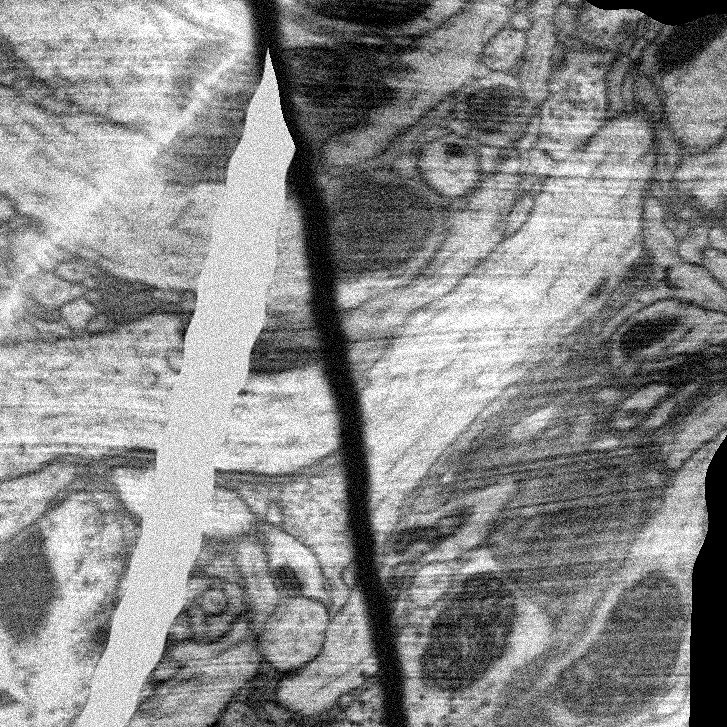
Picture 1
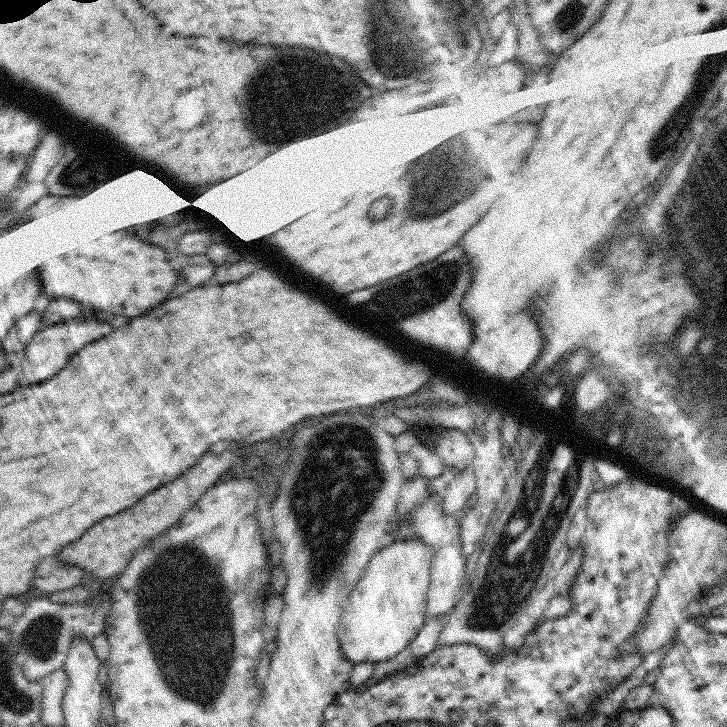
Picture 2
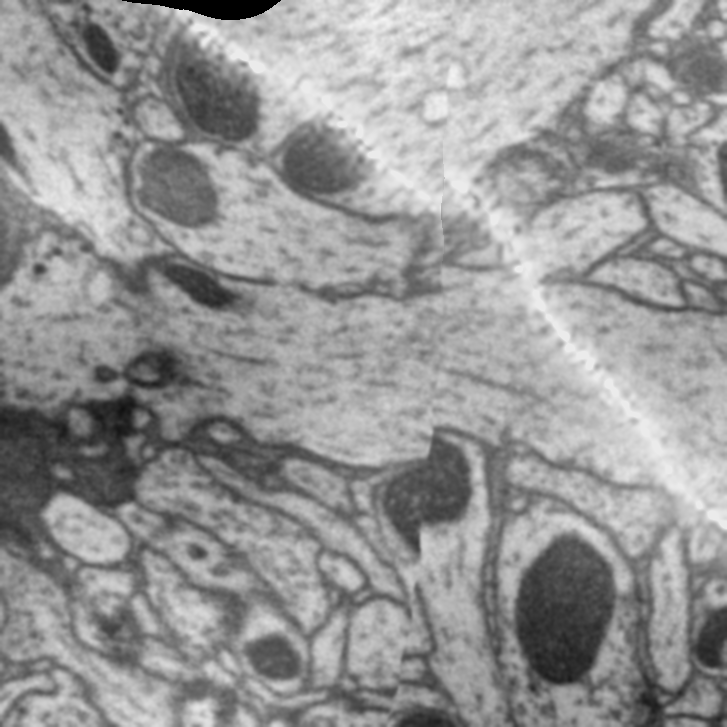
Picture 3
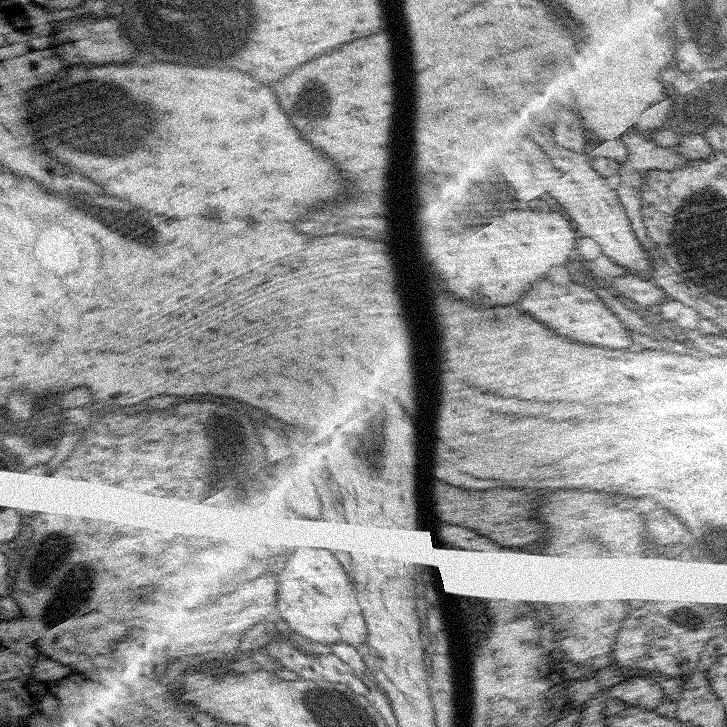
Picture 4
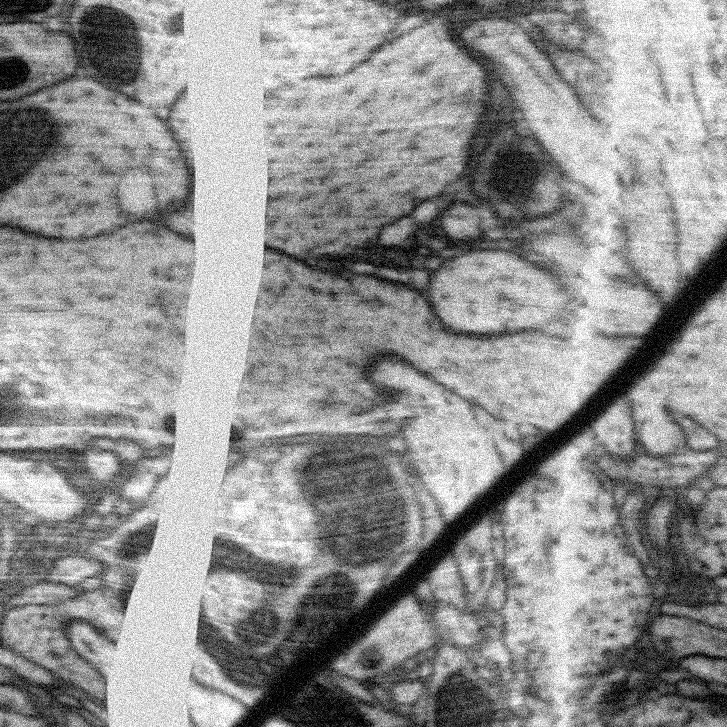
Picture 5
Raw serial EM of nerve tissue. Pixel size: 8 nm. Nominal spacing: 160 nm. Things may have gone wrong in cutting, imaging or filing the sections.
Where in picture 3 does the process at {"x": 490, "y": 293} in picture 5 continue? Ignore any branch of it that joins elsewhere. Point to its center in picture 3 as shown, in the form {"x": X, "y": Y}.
{"x": 571, "y": 234}

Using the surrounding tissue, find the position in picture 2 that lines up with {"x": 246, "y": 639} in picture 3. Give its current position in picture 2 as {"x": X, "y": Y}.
{"x": 535, "y": 565}

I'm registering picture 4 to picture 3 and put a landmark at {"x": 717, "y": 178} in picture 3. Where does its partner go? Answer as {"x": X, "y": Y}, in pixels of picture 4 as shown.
{"x": 680, "y": 229}

